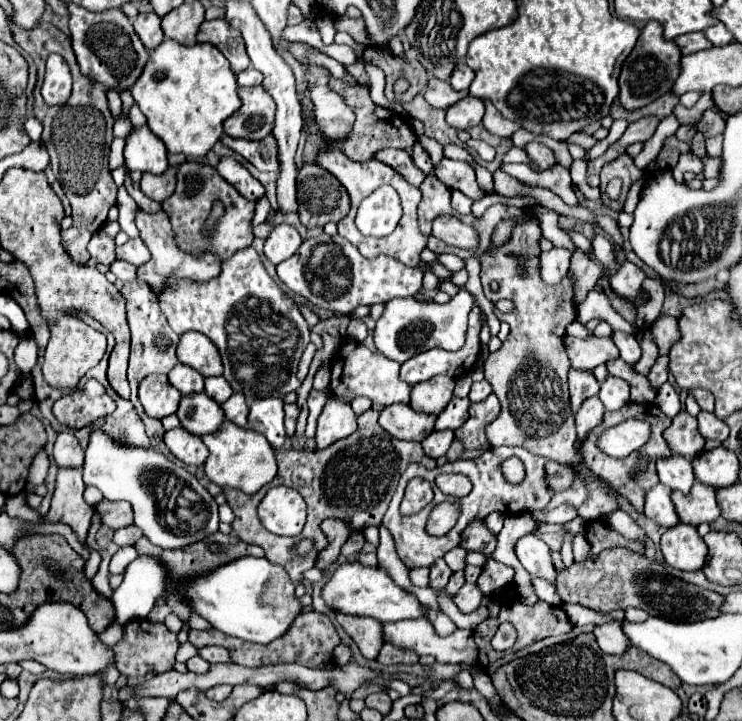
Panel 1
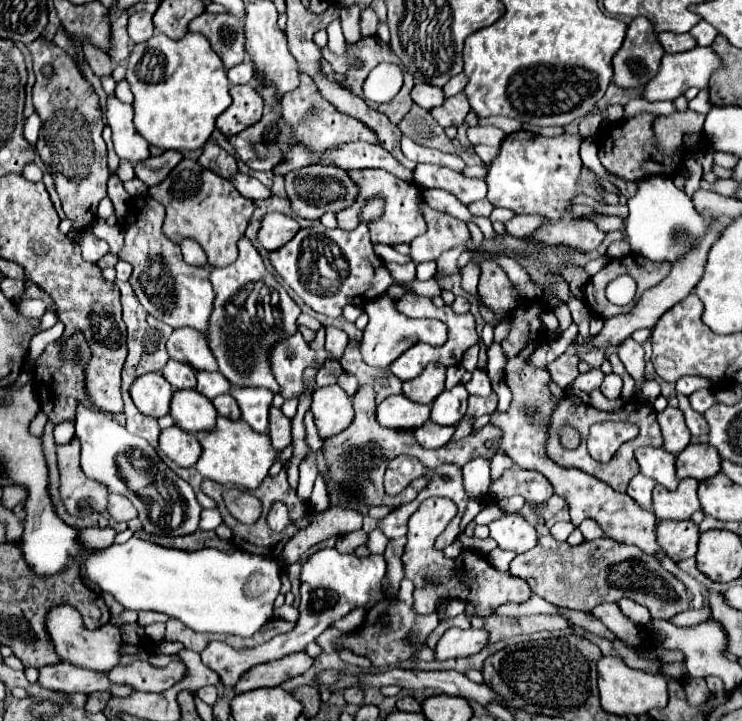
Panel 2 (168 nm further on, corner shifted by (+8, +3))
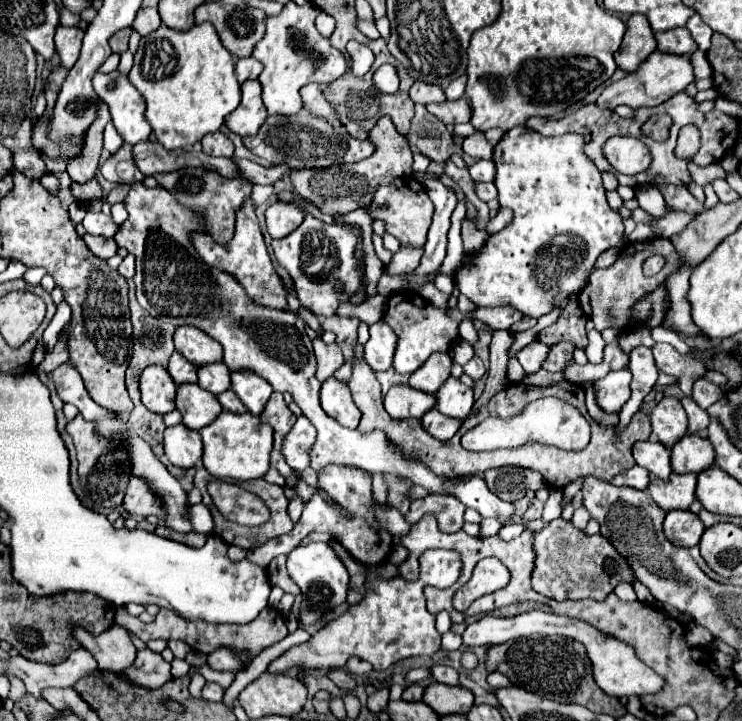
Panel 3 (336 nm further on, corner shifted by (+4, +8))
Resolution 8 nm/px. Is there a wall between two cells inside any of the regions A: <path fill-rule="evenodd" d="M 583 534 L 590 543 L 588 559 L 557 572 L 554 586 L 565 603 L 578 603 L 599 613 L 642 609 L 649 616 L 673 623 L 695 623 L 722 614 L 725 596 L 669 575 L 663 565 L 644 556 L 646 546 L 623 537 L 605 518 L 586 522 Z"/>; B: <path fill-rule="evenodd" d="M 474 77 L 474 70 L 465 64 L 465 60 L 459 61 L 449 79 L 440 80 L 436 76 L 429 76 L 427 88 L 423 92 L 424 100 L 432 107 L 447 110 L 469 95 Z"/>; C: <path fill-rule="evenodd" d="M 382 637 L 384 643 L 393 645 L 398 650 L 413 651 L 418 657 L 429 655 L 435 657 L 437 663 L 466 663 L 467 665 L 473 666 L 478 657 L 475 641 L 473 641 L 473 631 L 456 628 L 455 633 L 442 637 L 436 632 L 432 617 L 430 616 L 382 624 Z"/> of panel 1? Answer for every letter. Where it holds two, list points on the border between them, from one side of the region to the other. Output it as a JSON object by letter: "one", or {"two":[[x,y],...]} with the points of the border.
{"A":{"two":[[643,555],[630,548],[614,546],[605,548],[595,556],[589,557]]},"B":{"two":[[446,80],[456,89],[468,90]]},"C":"one"}

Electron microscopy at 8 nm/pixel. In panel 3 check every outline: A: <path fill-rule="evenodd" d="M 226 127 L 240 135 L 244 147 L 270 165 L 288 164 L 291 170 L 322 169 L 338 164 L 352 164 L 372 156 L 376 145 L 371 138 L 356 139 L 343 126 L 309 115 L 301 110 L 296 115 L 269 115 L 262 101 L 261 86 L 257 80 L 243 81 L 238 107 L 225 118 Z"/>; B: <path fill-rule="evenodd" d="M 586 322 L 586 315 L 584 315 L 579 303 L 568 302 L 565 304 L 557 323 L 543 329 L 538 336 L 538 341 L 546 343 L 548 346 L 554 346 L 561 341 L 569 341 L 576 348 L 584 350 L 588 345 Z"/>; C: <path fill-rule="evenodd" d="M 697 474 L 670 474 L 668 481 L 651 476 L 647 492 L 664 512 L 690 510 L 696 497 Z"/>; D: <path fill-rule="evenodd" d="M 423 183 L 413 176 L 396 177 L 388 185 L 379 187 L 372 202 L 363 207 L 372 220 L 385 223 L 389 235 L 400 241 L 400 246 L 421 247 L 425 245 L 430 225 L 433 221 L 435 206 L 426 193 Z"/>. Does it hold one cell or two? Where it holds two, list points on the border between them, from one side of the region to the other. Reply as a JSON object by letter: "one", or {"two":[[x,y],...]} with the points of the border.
{"A":{"two":[[268,116],[254,134],[241,137]]},"B":"one","C":"one","D":"one"}

